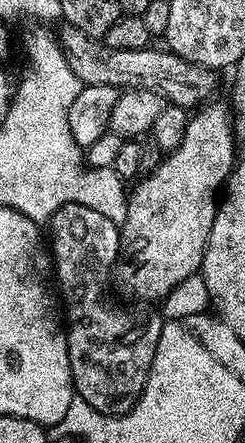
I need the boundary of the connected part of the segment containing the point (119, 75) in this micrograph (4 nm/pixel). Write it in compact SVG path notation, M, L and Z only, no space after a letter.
M69 24L63 27L58 34L57 45L64 52L68 64L72 64L72 72L80 76L83 86L112 85L132 90L157 90L167 103L187 108L201 107L217 95L214 93L218 90L219 71L185 62L183 58L161 49L111 50L105 41L90 38L80 32L80 28Z

